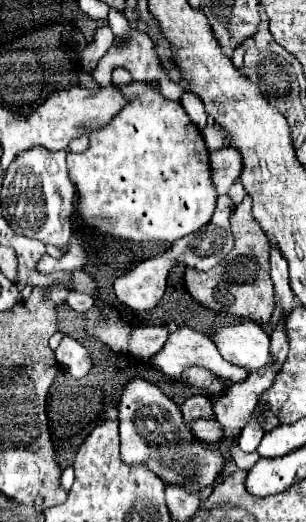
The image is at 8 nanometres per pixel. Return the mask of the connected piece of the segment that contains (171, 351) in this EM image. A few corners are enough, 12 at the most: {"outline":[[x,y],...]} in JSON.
{"outline":[[178,327],[153,356],[168,379],[202,367],[230,383],[248,377],[228,363],[214,341]]}

